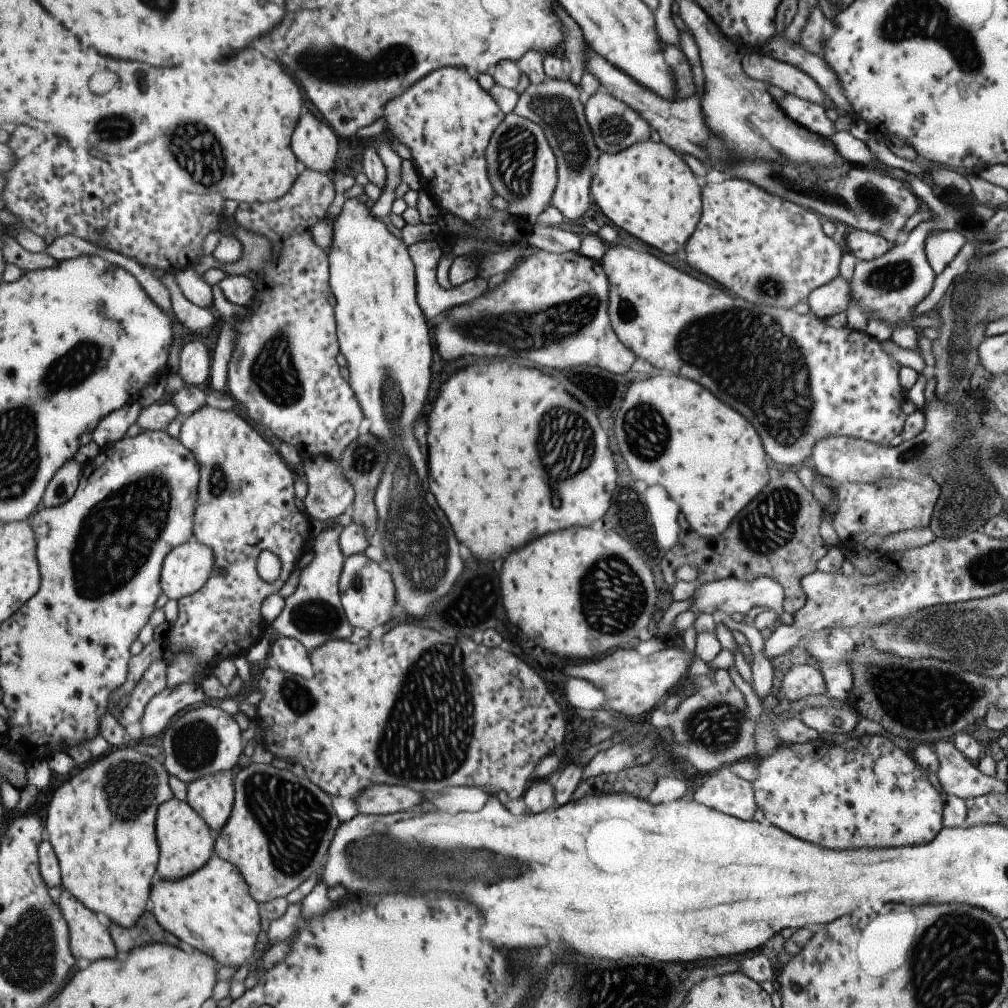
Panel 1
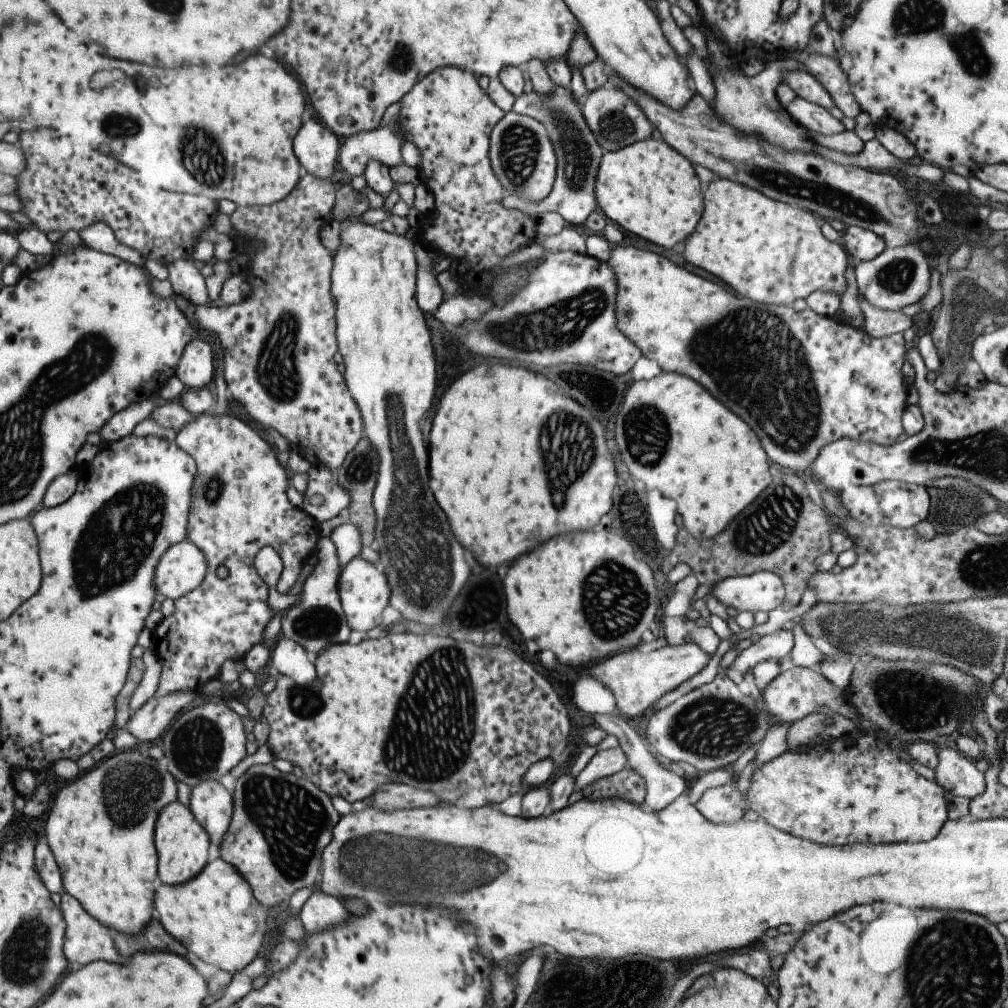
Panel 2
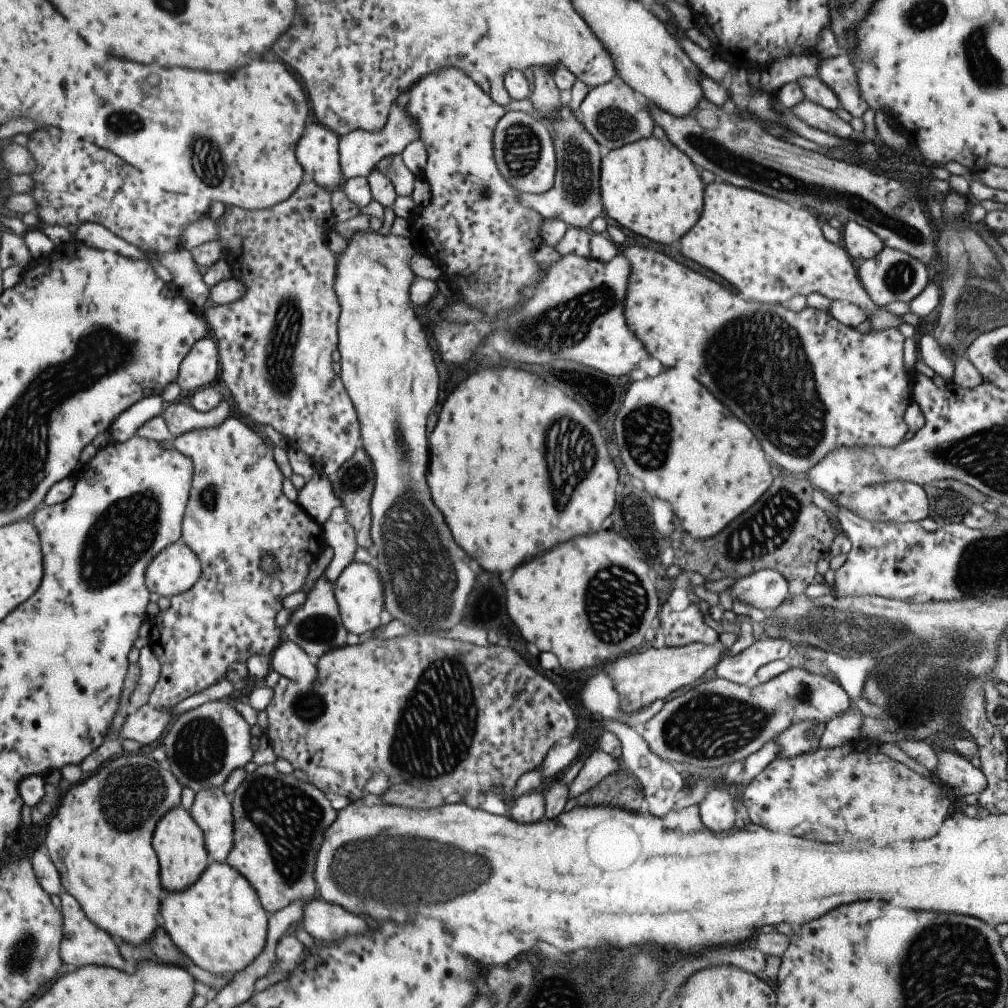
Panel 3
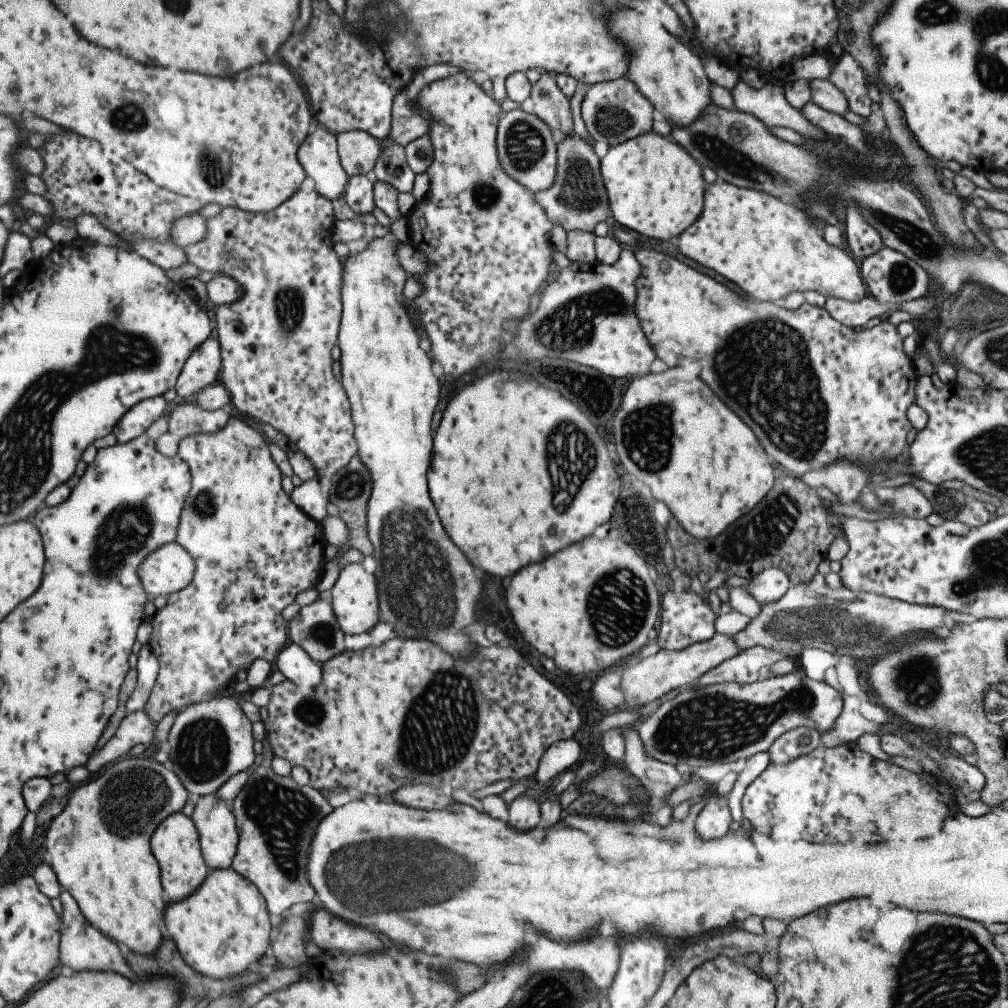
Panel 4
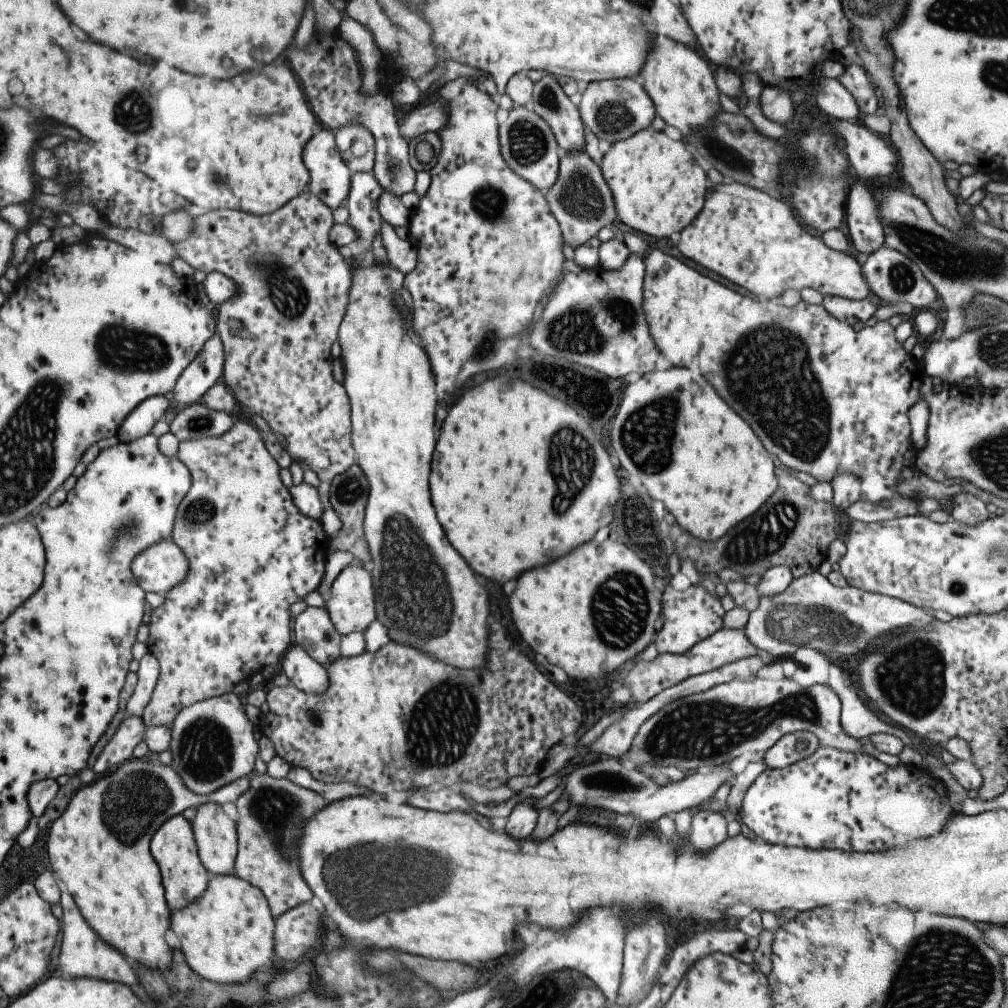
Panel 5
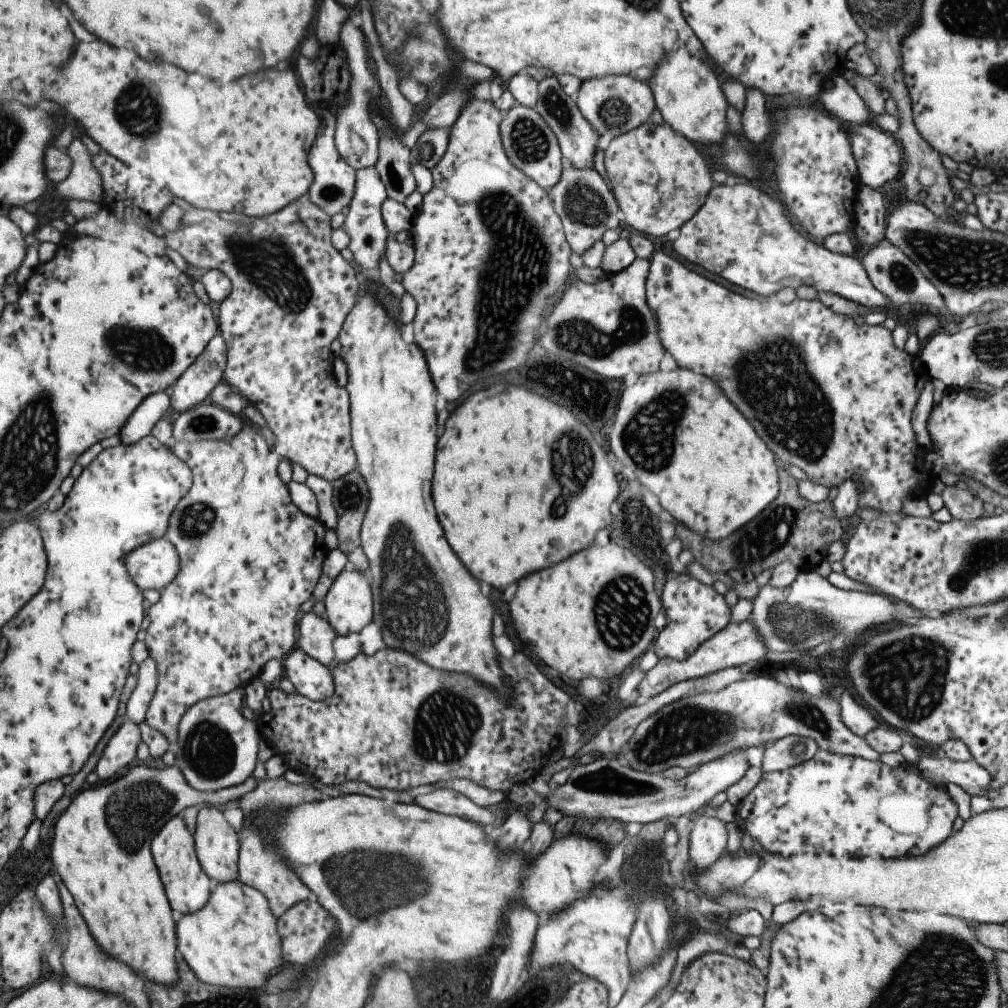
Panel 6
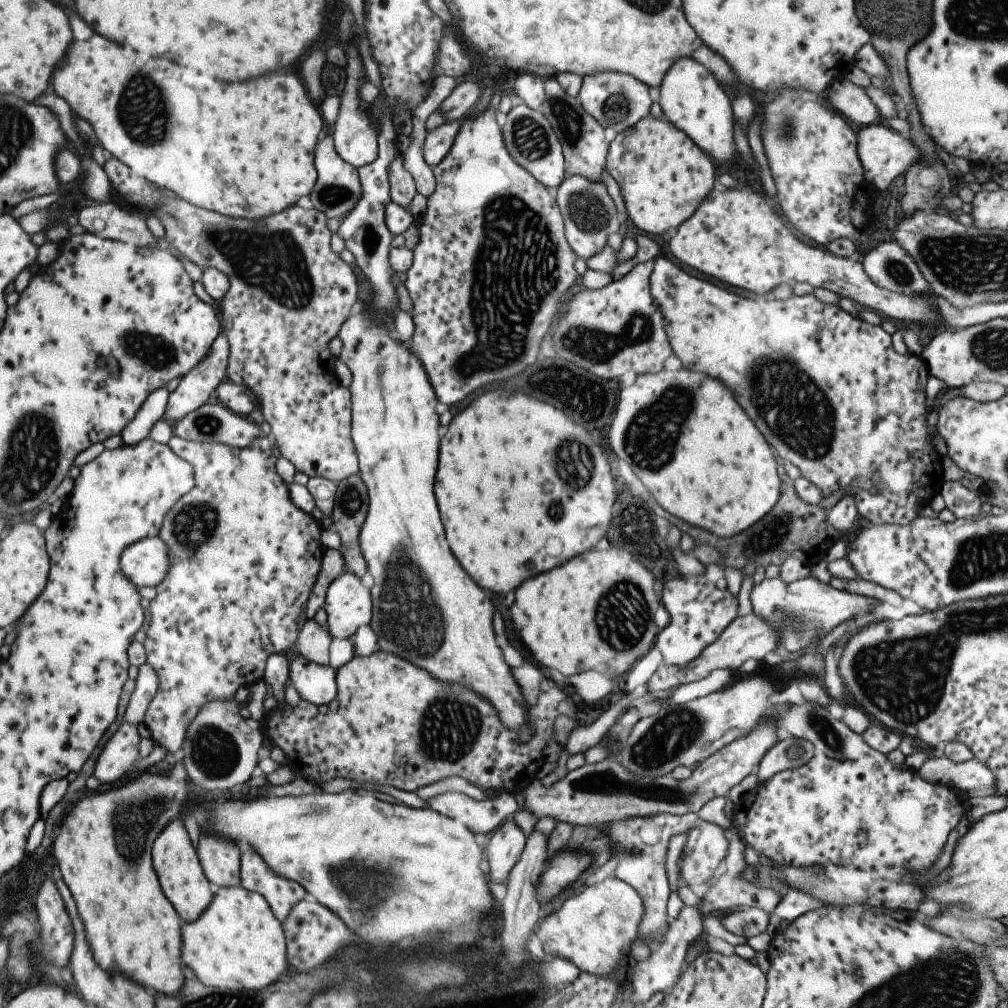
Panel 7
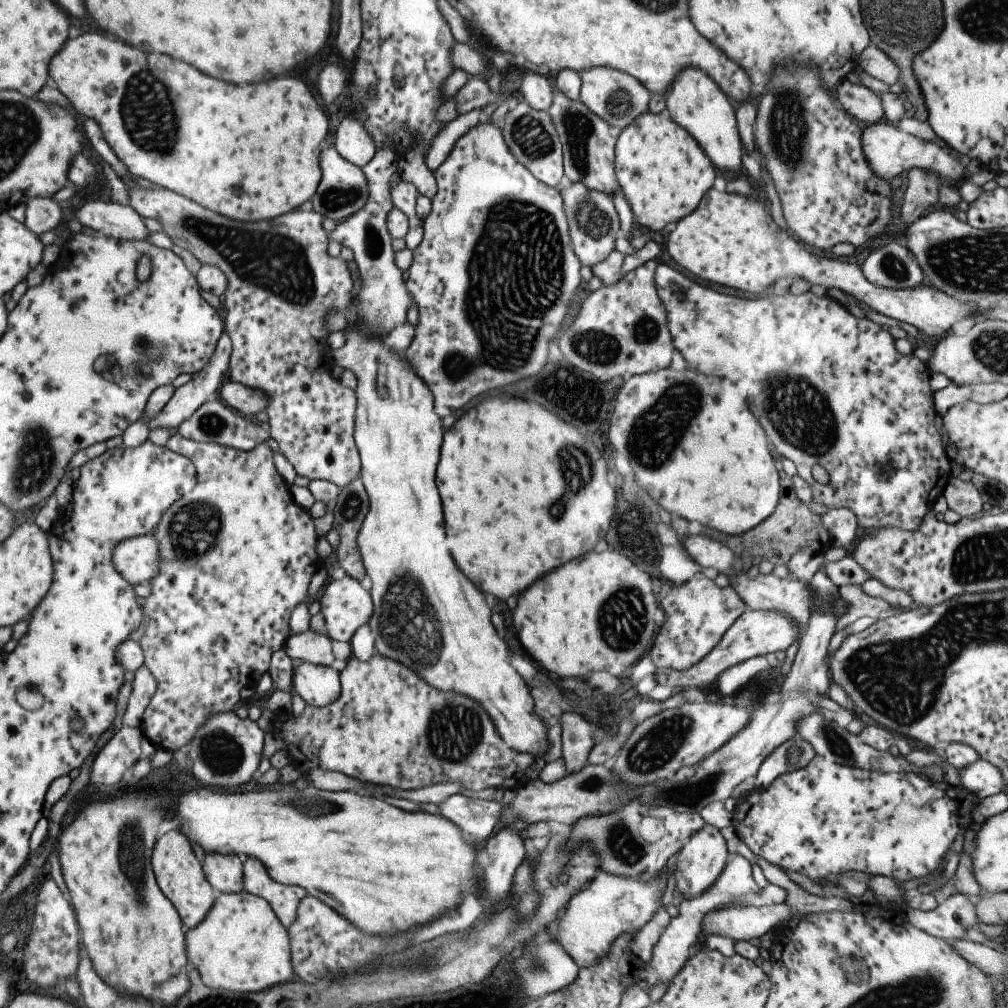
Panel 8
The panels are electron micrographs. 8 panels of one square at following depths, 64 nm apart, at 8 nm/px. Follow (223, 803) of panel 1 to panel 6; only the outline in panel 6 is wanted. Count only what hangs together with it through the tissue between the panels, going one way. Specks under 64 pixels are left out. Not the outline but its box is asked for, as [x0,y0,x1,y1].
[192,806,239,884]

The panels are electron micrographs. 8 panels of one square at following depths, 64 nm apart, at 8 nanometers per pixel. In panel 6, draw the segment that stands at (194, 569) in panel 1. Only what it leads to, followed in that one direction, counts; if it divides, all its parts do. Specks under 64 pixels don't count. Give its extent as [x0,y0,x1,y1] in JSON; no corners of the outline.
[125,540,179,591]

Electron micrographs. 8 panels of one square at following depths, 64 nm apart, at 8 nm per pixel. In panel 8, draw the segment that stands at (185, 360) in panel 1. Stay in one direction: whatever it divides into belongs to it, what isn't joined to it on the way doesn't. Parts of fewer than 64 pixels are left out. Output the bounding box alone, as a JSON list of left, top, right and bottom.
[146,333,231,432]

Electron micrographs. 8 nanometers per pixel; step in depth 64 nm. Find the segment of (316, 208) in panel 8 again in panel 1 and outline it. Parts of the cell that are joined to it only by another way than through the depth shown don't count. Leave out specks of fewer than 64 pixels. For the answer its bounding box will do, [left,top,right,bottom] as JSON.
[291,110,339,175]

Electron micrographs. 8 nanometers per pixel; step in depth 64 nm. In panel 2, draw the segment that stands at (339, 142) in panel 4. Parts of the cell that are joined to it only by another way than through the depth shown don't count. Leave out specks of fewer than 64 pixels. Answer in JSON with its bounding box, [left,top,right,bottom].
[338,121,405,177]

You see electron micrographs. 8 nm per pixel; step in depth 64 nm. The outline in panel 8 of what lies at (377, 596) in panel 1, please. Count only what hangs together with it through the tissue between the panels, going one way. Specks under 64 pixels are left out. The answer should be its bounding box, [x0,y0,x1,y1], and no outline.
[318,576,372,643]

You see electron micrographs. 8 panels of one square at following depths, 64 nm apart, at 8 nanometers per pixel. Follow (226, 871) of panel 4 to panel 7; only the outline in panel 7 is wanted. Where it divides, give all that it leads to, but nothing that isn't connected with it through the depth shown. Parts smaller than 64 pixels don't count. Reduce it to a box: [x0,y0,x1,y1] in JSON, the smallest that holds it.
[180,886,289,991]

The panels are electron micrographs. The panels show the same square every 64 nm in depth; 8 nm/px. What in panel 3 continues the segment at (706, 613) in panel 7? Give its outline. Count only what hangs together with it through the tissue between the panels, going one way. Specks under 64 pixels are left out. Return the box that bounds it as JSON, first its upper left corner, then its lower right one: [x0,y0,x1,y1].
[658,601,718,647]

